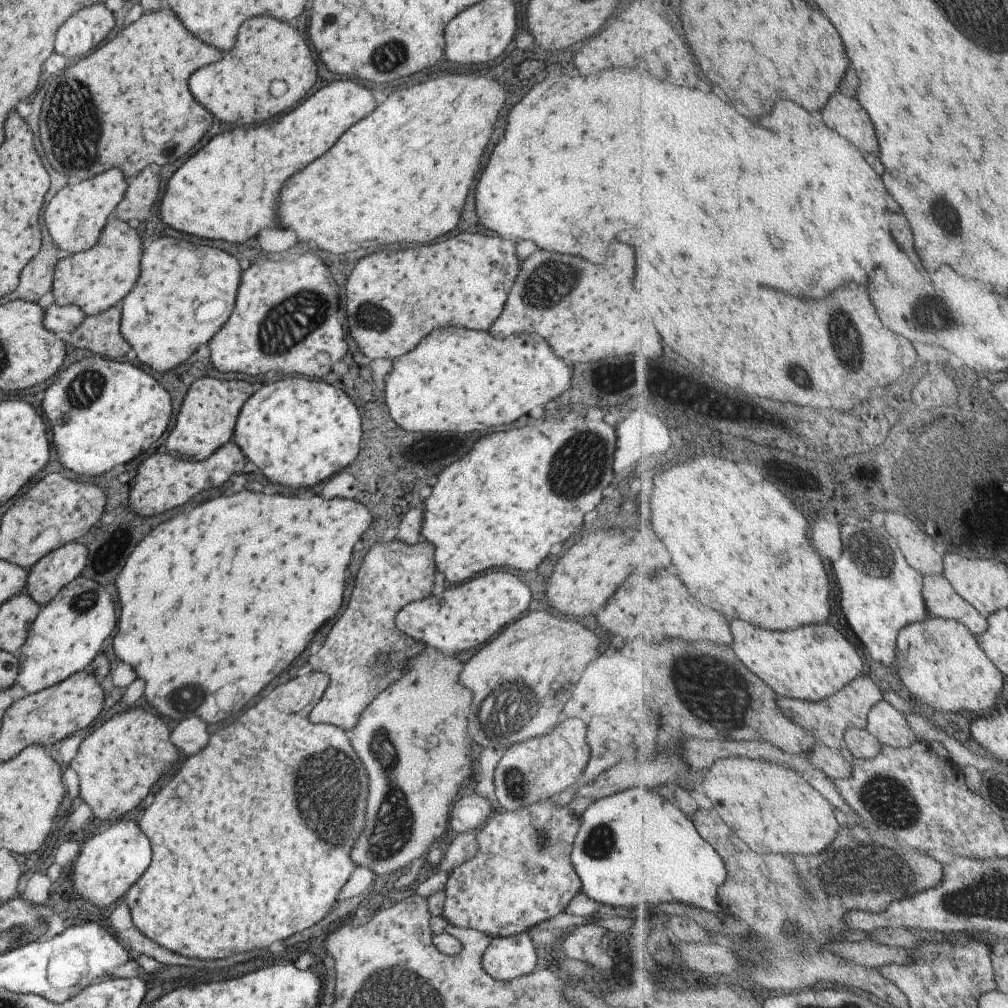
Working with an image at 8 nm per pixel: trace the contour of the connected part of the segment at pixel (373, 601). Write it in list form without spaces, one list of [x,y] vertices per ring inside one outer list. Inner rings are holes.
[[[395,538],[373,544],[364,554],[345,612],[335,620],[317,654],[309,656],[311,670],[328,676],[321,698],[308,714],[313,724],[327,723],[343,732],[350,729],[365,705],[393,682],[403,660],[423,650],[419,642],[396,629],[394,618],[400,608],[431,592],[433,570],[433,545],[425,539],[407,544]]]

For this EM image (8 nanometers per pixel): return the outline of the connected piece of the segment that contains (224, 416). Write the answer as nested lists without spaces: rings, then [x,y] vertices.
[[[199,378],[190,384],[183,397],[175,424],[165,438],[165,448],[172,457],[181,460],[206,459],[221,445],[231,440],[232,430],[239,409],[253,392],[251,385],[241,380]]]

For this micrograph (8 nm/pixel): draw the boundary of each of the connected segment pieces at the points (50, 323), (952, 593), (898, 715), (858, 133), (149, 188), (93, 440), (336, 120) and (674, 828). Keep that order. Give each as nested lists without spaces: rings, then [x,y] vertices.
[[[51,303],[44,308],[42,325],[45,330],[64,338],[84,317],[74,305],[58,307],[55,303]]]
[[[943,575],[923,576],[923,594],[933,608],[933,616],[955,618],[961,620],[965,626],[973,628],[977,634],[985,634],[989,630],[988,618],[979,614],[965,598],[959,596],[953,584]]]
[[[883,700],[869,712],[867,729],[880,743],[894,748],[908,748],[916,742],[904,714]]]
[[[843,94],[833,96],[829,108],[825,108],[823,112],[823,120],[825,124],[829,124],[829,128],[837,128],[841,136],[853,140],[857,148],[865,148],[865,154],[879,154],[879,142],[873,120],[859,104],[859,100],[847,98]]]
[[[149,168],[141,170],[137,178],[127,179],[127,186],[119,204],[112,210],[111,216],[121,222],[137,220],[141,222],[148,218],[149,210],[155,202],[159,190],[159,178]]]
[[[100,356],[85,357],[61,370],[45,388],[39,406],[51,428],[51,444],[57,452],[56,459],[65,470],[75,472],[79,477],[105,474],[116,464],[124,465],[147,452],[147,448],[167,430],[171,416],[171,400],[158,381],[135,366],[111,362]]]
[[[351,80],[332,81],[305,98],[297,108],[279,116],[277,120],[259,123],[254,125],[255,128],[235,126],[233,130],[225,130],[213,136],[209,142],[205,142],[205,146],[201,146],[193,156],[189,156],[167,180],[159,202],[159,220],[177,232],[205,240],[223,240],[231,244],[239,244],[247,238],[252,241],[263,228],[275,226],[273,198],[277,198],[277,192],[283,182],[291,174],[305,168],[311,160],[321,156],[325,150],[329,150],[331,142],[335,142],[347,130],[347,126],[365,118],[375,108],[375,102],[377,100],[373,100],[369,90],[361,88]]]
[[[657,782],[650,786],[630,787],[616,794],[602,797],[595,800],[592,804],[587,806],[585,810],[579,815],[579,830],[575,835],[573,848],[570,854],[570,861],[580,882],[580,891],[595,902],[601,904],[613,905],[616,907],[633,907],[633,906],[655,906],[655,912],[660,910],[665,902],[681,902],[696,907],[701,907],[707,911],[718,915],[723,911],[720,903],[720,888],[726,881],[728,875],[728,867],[724,861],[724,857],[705,840],[699,829],[694,823],[693,817],[689,817],[686,812],[683,812],[671,800],[665,800],[661,790],[658,788]]]

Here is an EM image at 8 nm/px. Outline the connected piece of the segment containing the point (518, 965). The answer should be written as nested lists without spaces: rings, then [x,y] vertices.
[[[526,933],[488,939],[481,967],[493,981],[511,981],[532,972],[537,956]]]

